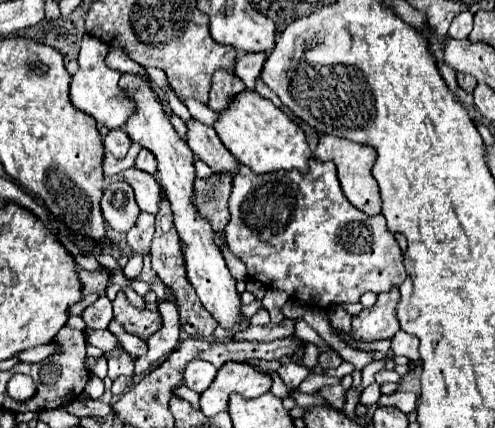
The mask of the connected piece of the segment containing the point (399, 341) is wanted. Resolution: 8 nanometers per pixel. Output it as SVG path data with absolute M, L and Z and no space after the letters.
M402 330L392 338L392 350L396 352L396 356L406 356L408 360L420 360L420 356L418 356L418 340L410 338Z

